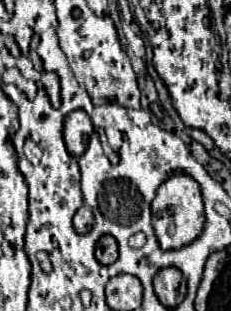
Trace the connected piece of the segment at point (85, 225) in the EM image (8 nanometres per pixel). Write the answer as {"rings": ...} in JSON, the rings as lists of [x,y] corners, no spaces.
{"rings":[[[83,205],[75,217],[73,217],[73,225],[75,225],[75,231],[77,233],[89,233],[91,231],[91,225],[93,225],[93,213],[87,205]]]}

